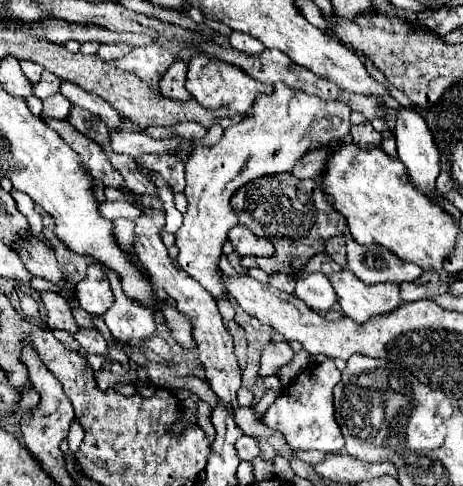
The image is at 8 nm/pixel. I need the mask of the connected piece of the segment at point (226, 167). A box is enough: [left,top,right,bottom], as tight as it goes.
[176,84,350,298]

